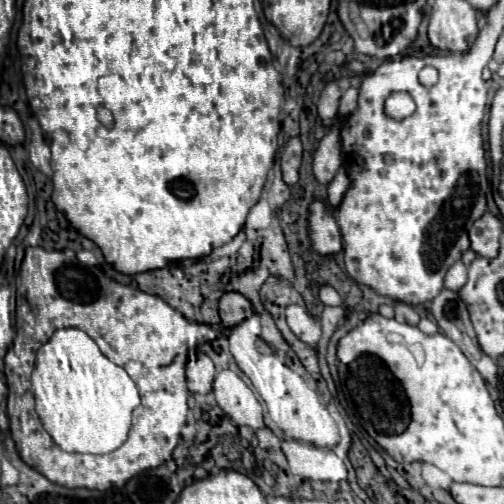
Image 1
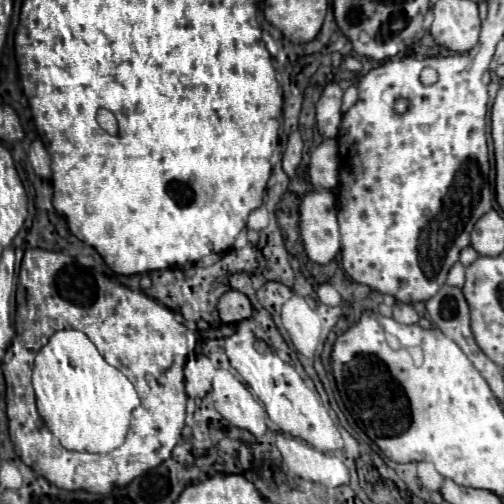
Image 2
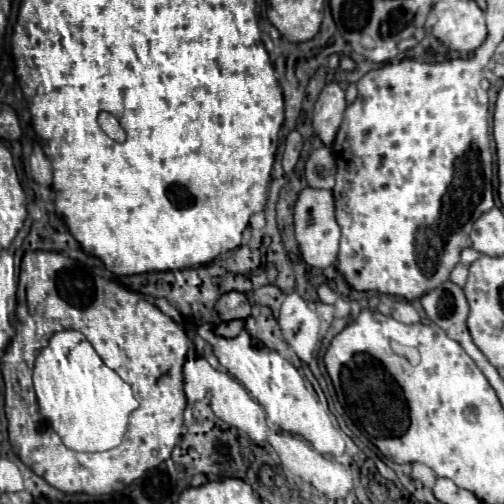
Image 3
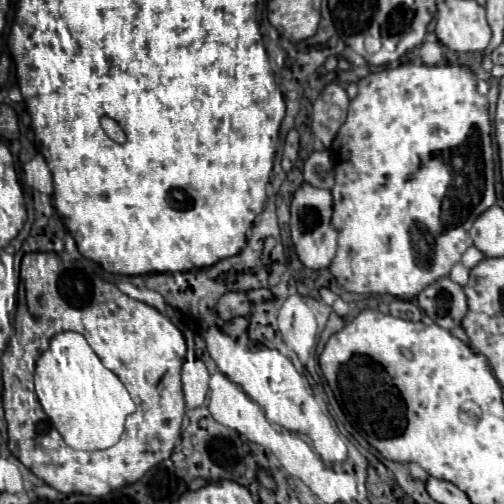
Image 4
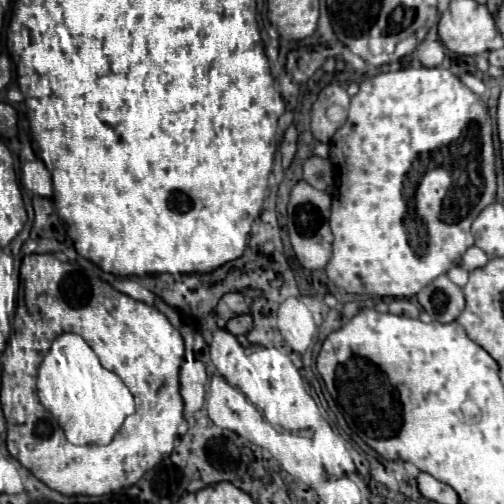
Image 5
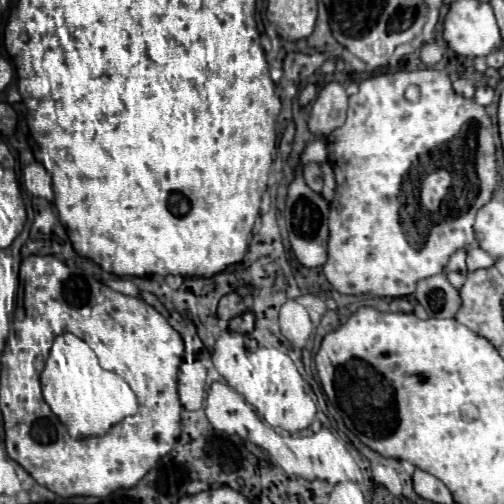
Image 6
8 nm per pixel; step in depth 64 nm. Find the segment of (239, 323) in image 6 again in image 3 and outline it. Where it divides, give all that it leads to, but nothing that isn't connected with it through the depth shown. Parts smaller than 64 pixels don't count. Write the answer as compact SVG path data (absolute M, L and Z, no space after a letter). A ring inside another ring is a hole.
M230 320L230 322L222 322L220 326L214 328L216 334L224 336L224 338L236 338L242 330L244 330L244 320Z

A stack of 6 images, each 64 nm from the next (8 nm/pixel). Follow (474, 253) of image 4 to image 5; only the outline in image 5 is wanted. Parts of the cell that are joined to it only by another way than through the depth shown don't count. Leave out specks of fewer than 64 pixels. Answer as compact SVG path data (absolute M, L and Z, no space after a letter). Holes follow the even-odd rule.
M472 246L472 248L468 248L466 252L464 252L464 256L462 256L462 266L466 268L466 270L476 270L476 268L482 268L484 264L488 264L488 256L480 250L480 248L476 248L476 246Z

